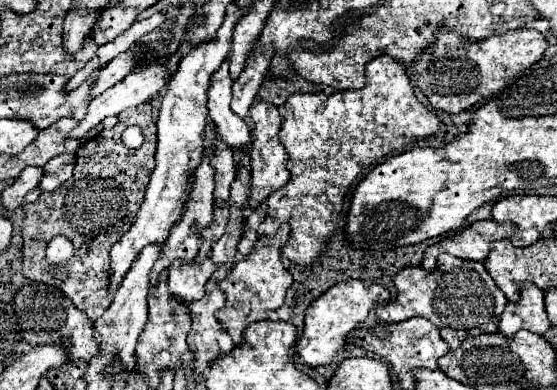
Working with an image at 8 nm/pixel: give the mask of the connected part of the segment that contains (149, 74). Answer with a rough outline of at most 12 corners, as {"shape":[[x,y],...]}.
{"shape":[[153,62],[91,100],[69,136],[79,140],[103,118],[149,102],[167,66]]}

